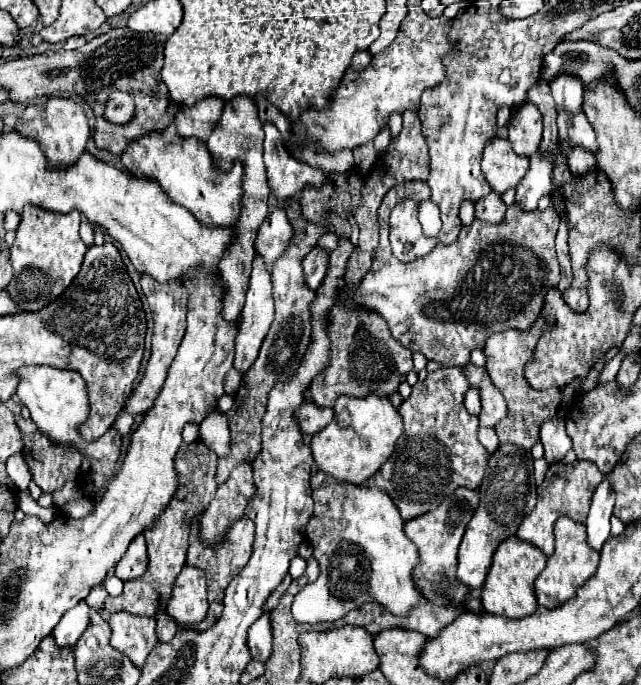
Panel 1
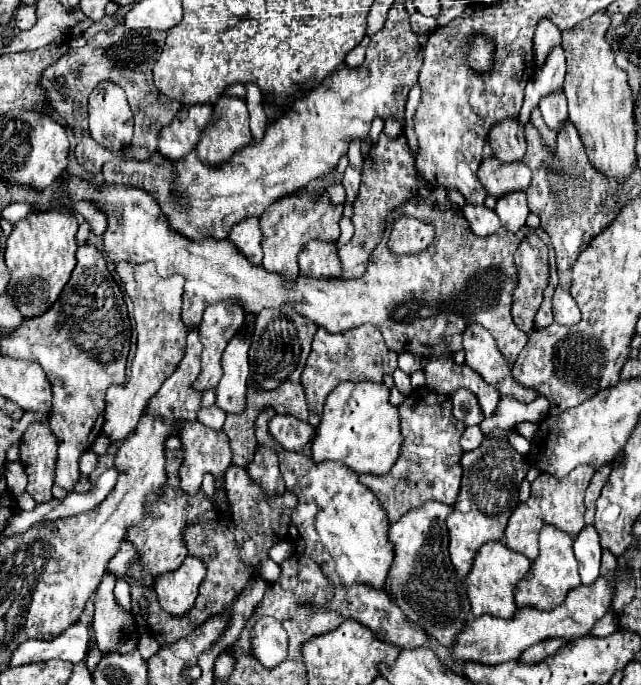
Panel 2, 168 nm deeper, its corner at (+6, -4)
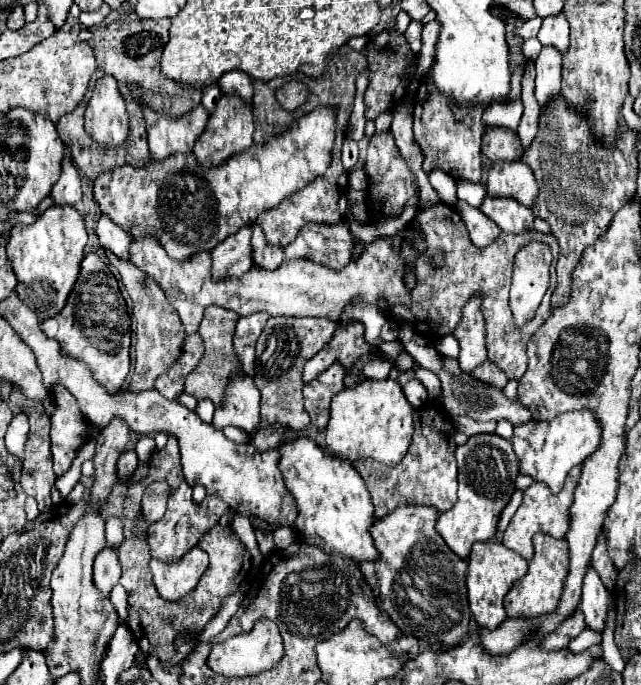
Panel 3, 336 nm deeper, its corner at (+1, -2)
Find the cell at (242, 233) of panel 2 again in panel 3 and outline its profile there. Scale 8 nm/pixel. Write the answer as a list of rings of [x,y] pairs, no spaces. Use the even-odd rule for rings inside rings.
[[[242,227],[238,233],[226,237],[218,247],[212,251],[212,277],[242,277],[250,267],[252,261],[252,227]]]

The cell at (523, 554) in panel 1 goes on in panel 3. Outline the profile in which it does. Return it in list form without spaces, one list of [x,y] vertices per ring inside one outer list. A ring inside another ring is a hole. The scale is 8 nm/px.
[[[484,541],[484,543],[474,543],[470,559],[468,559],[468,575],[466,575],[466,585],[468,585],[468,601],[470,609],[474,613],[474,619],[480,627],[498,627],[506,619],[506,609],[504,609],[504,597],[508,595],[510,587],[524,577],[528,571],[528,561],[524,561],[518,553],[510,551],[504,547],[500,541]]]

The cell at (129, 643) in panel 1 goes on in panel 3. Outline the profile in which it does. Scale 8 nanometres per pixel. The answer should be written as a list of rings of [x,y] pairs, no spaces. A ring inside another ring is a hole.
[[[102,549],[96,559],[94,559],[94,585],[96,589],[108,597],[112,587],[120,579],[120,563],[118,563],[118,553],[116,549]]]

